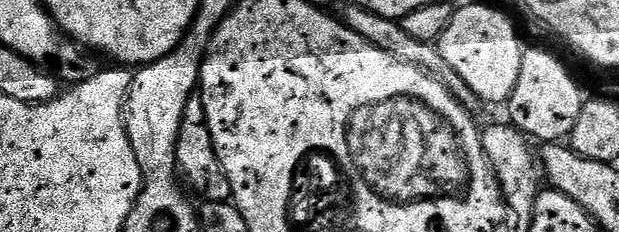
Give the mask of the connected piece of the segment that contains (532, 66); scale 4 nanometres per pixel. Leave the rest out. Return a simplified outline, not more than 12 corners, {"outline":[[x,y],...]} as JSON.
{"outline":[[524,49],[506,102],[536,143],[571,138],[586,94],[544,49]]}

